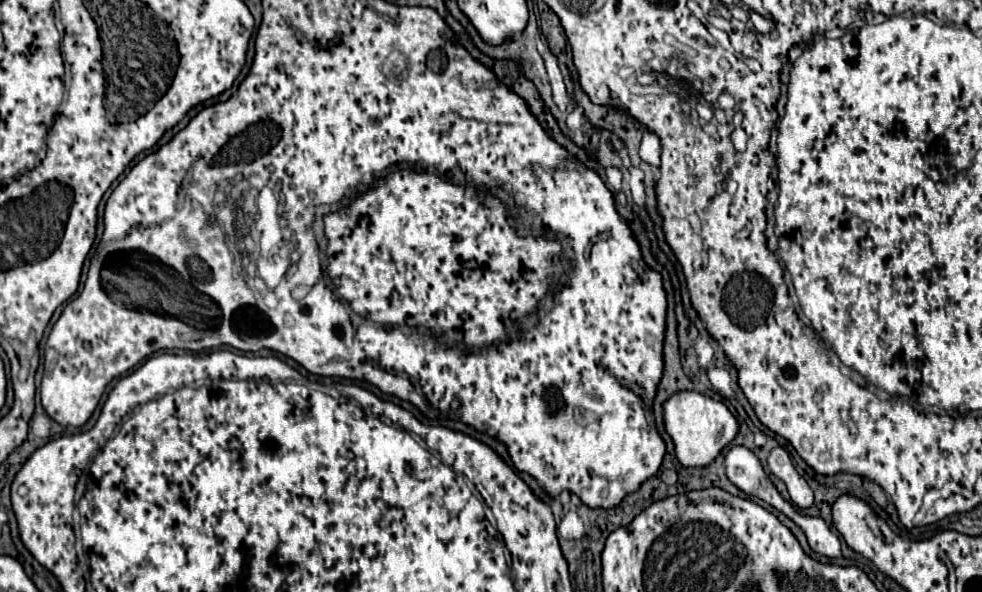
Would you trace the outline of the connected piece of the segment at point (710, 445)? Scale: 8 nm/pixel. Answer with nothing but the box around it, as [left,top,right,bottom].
[663,392,737,466]

